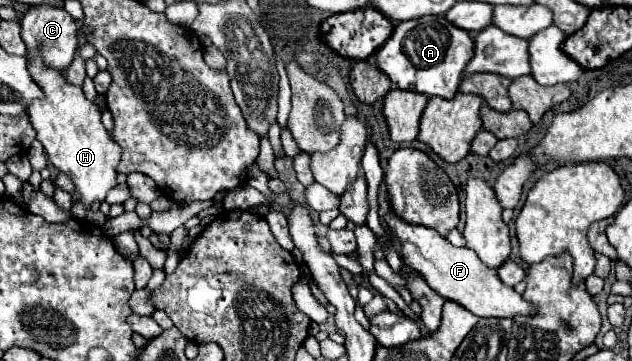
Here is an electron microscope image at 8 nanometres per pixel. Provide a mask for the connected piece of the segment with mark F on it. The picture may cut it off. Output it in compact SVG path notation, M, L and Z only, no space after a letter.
M381 187L379 203L381 203L381 209L379 209L381 219L387 221L387 225L391 227L391 231L395 233L395 237L399 237L399 241L403 245L401 259L409 267L413 267L415 271L423 273L429 287L435 289L441 297L463 305L465 309L469 309L477 317L509 317L509 319L515 319L517 315L525 315L525 317L535 315L535 305L525 301L513 287L503 285L503 281L499 281L497 271L487 269L487 265L483 265L479 261L475 251L471 251L467 247L453 247L447 239L439 237L439 233L435 233L433 229L427 229L421 225L409 225L405 221L401 221L399 217L395 217L389 209L389 199L387 199L385 187Z

